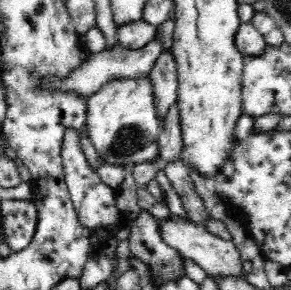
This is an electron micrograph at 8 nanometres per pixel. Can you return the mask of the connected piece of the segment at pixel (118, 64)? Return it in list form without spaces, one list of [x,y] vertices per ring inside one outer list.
[[[157,33],[155,39],[150,44],[145,45],[143,49],[131,50],[123,47],[120,42],[107,47],[100,53],[85,53],[82,55],[82,63],[79,68],[73,69],[67,75],[41,75],[37,79],[37,90],[47,90],[47,92],[63,92],[65,94],[77,94],[79,96],[89,97],[97,93],[102,85],[111,80],[122,79],[141,79],[148,77],[151,73],[157,59],[162,55],[164,49]]]

